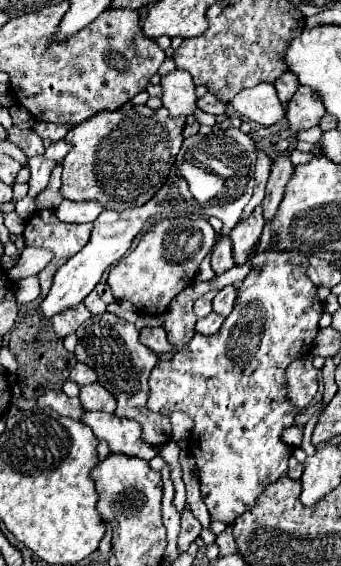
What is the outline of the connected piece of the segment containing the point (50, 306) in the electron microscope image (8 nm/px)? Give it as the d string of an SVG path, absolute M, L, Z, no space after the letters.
M160 192L144 206L140 208L132 208L132 210L126 210L124 214L120 212L114 212L114 210L104 210L92 224L92 236L88 240L88 244L76 254L72 256L64 266L58 268L58 272L54 274L54 282L52 282L52 288L48 292L48 296L42 300L40 304L40 316L44 320L50 320L52 316L60 314L60 312L66 312L74 306L78 306L92 290L94 286L100 282L102 274L106 268L110 268L118 258L122 258L126 254L126 250L130 248L130 242L134 240L134 236L140 232L140 228L144 226L144 222L150 218L150 216L156 216L156 214L162 214L162 204L160 204Z

